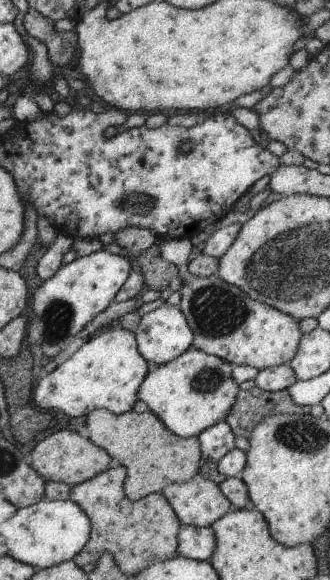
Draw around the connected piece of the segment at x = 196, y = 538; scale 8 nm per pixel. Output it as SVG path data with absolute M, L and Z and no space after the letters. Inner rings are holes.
M181 524L177 531L177 554L196 561L207 561L215 549L213 531L207 527Z

